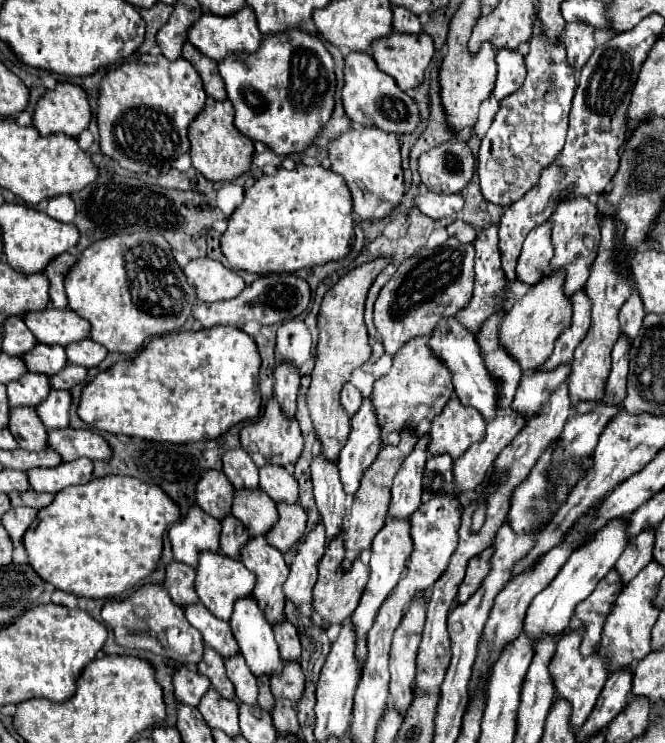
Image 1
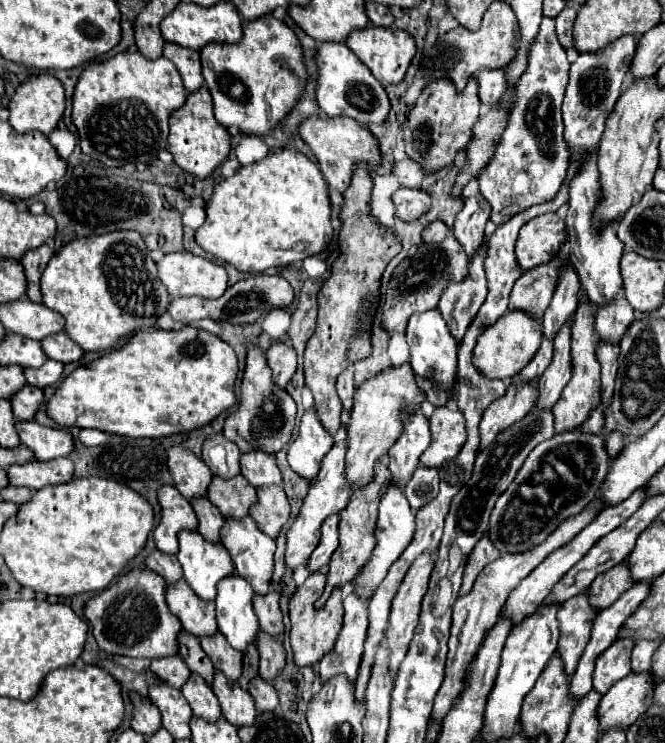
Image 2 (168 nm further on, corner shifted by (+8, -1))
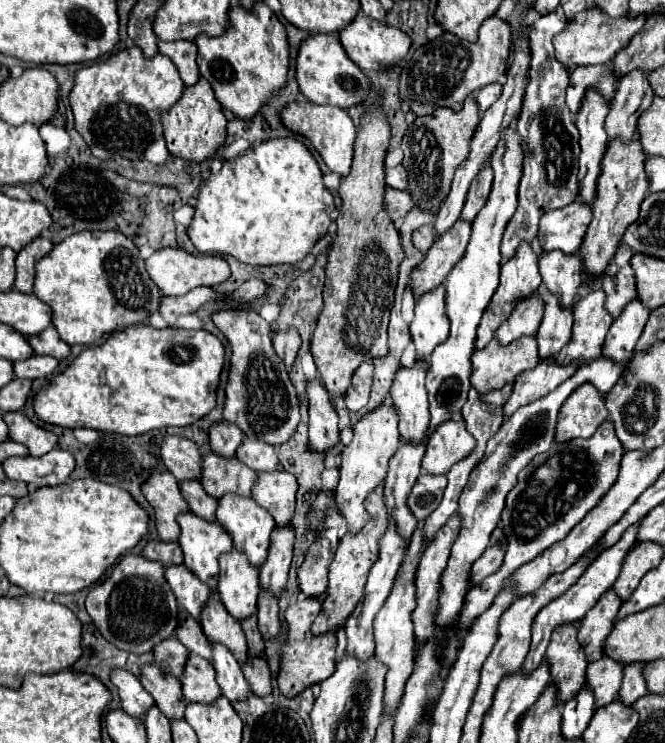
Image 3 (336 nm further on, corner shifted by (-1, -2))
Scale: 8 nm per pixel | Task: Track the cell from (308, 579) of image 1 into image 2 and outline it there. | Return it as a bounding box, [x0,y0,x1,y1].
[285,440,353,570]

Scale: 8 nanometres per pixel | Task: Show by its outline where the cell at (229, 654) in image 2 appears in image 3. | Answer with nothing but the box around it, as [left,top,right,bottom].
[200,587,248,665]

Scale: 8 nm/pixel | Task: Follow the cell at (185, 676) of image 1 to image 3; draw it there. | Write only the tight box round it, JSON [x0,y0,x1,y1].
[154,637,188,677]

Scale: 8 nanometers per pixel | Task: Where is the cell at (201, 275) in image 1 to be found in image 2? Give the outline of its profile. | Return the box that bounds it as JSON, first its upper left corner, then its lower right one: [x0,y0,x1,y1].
[157,252,227,298]

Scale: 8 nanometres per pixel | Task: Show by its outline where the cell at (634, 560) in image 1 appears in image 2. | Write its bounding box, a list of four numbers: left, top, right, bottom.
[589,560,635,610]

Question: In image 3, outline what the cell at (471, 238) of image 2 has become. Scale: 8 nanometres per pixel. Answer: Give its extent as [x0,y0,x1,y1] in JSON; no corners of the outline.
[462,167,492,223]

